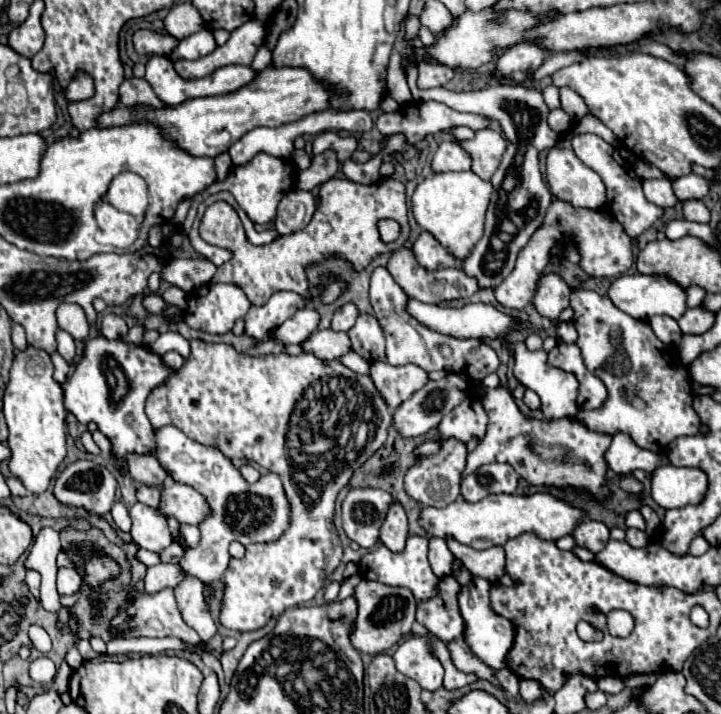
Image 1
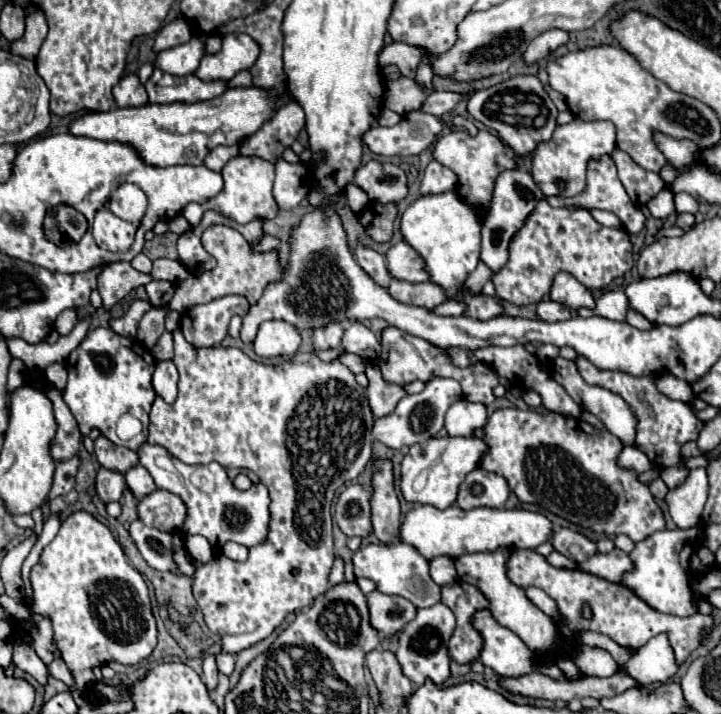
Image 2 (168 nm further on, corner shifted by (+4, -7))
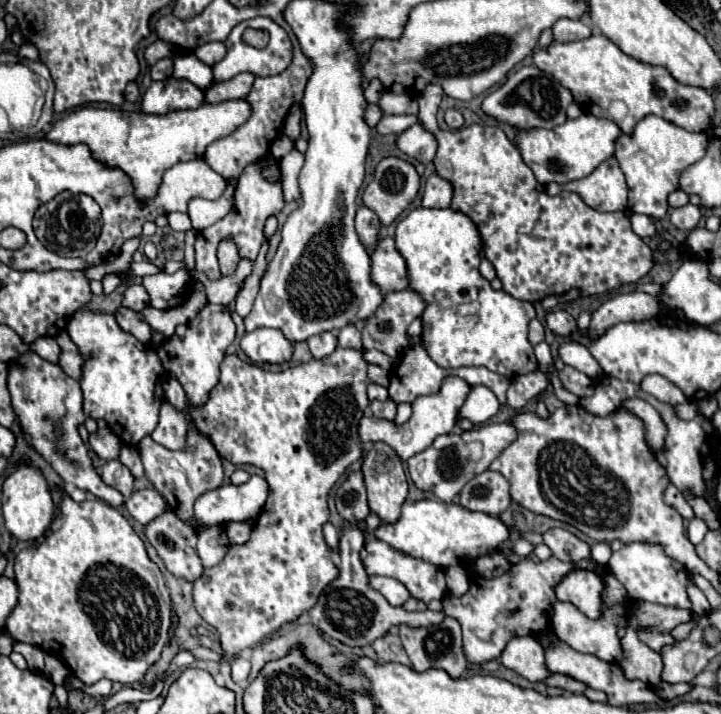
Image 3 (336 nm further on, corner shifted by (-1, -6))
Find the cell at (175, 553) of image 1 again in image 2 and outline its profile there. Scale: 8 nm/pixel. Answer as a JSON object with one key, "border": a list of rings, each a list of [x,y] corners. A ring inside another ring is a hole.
{"border":[[[218,652],[216,654],[216,664],[218,664],[218,670],[226,676],[232,674],[234,670],[234,656],[232,654],[226,654],[226,652]]]}

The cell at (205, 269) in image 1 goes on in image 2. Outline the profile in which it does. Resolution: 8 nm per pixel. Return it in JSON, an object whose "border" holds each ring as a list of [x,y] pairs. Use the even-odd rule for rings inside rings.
{"border":[[[130,262],[108,264],[98,276],[98,292],[102,296],[102,308],[110,312],[112,306],[118,304],[130,290],[146,286],[150,280],[152,276],[134,270]]]}

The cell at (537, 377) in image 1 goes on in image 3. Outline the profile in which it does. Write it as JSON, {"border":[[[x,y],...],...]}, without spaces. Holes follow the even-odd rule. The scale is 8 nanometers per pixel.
{"border":[[[413,209],[405,219],[399,221],[395,229],[395,249],[403,255],[409,273],[409,289],[419,293],[425,301],[423,321],[423,347],[429,357],[439,367],[465,367],[465,365],[483,365],[499,375],[509,379],[525,375],[537,369],[537,359],[533,345],[527,339],[527,325],[535,319],[535,307],[529,301],[519,301],[505,291],[495,291],[485,277],[479,273],[479,251],[481,239],[477,227],[467,219],[467,215],[451,209]],[[467,289],[465,295],[461,291]]]}

